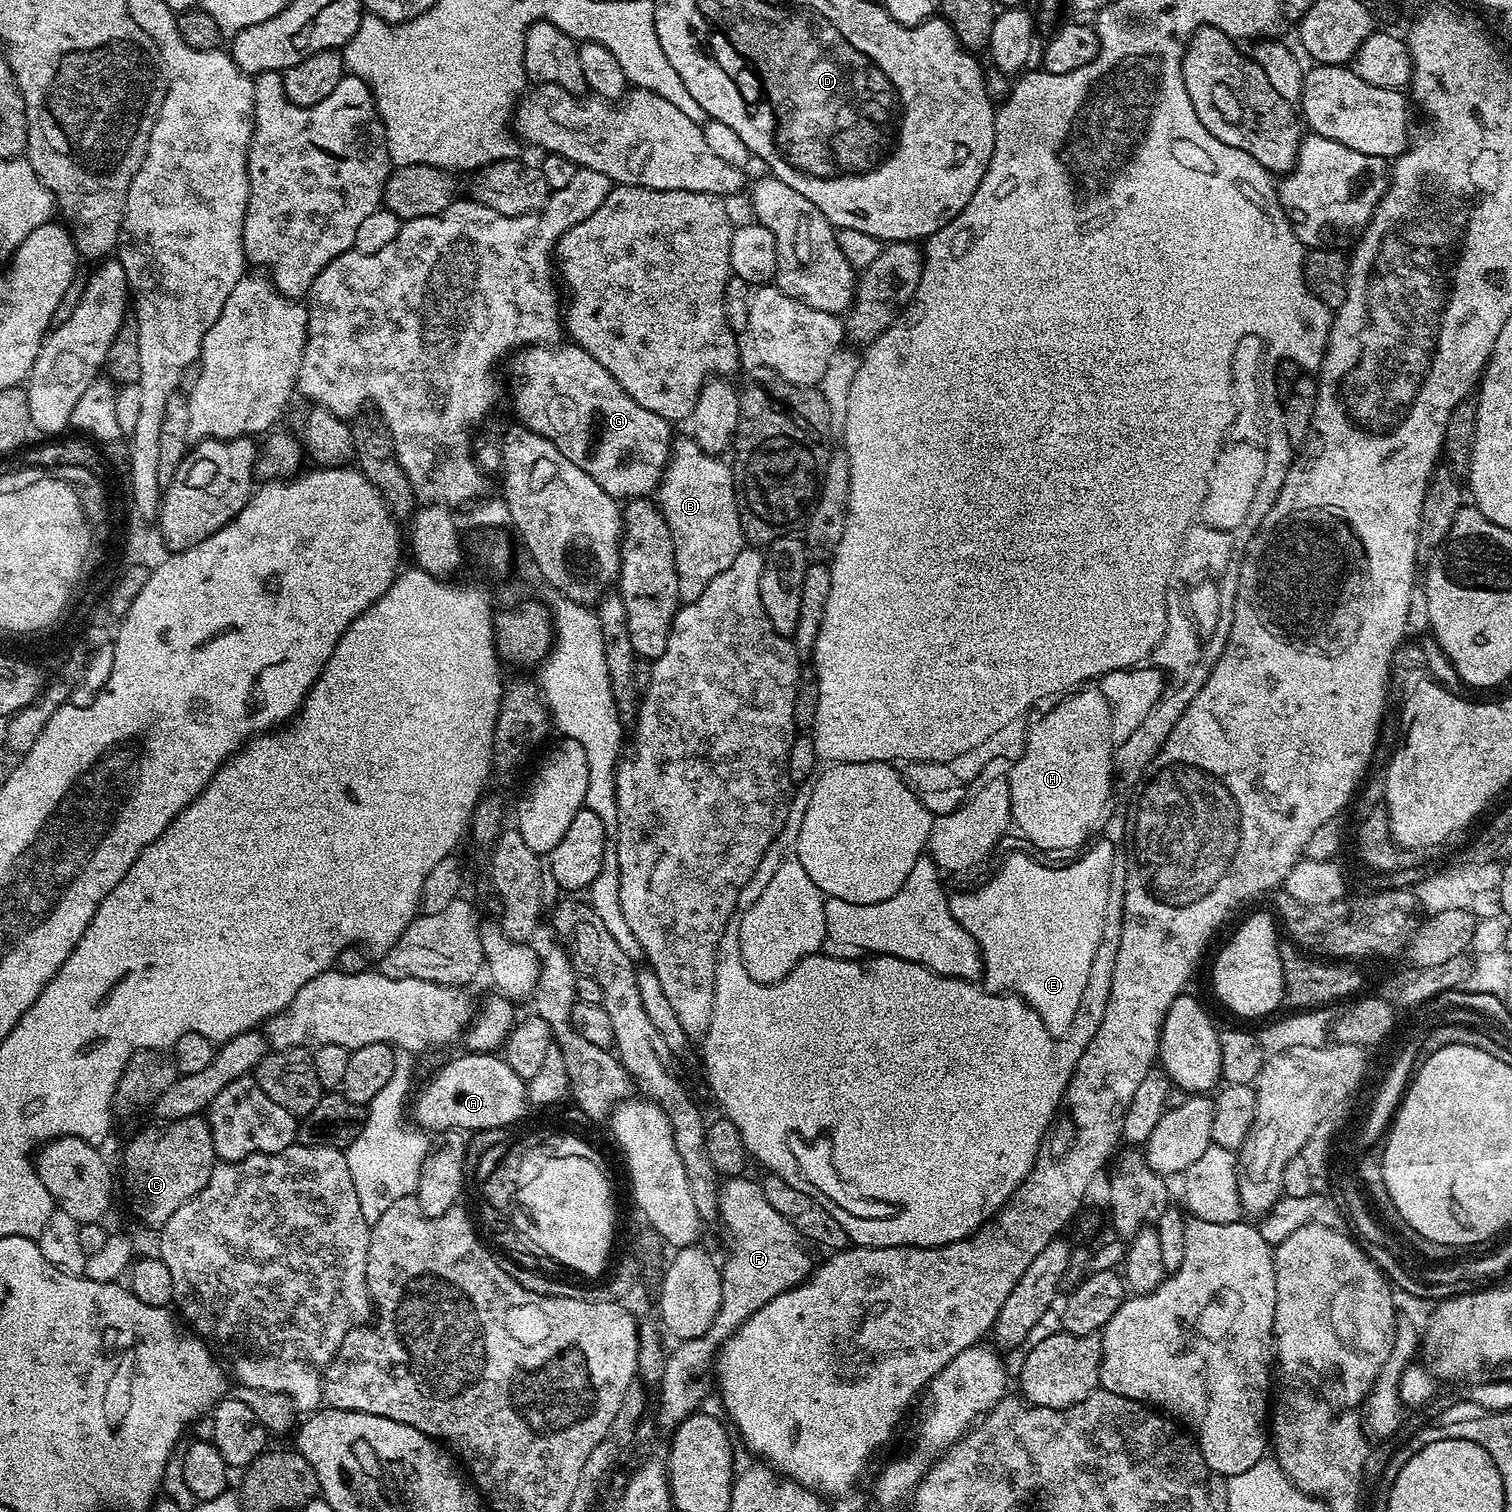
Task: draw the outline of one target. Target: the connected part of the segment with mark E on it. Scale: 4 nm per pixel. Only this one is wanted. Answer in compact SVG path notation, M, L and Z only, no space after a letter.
M1093 843L1077 864L1064 864L1061 868L1047 868L1031 860L1031 855L1013 851L981 888L973 892L953 891L948 898L954 918L980 948L980 957L984 959L983 991L1021 997L1038 1014L1038 1018L1042 1018L1046 1030L1055 1040L1063 1040L1072 1034L1072 1023L1094 966L1094 954L1098 954L1098 946L1102 942L1102 926L1108 913L1107 898L1112 885L1114 850L1112 844L1101 843Z

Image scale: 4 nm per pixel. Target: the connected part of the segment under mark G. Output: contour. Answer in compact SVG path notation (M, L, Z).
M571 342L563 346L529 346L516 358L516 365L512 368L516 375L512 408L527 431L538 432L549 440L574 462L574 466L586 470L586 474L590 474L590 478L594 478L594 482L598 482L598 486L602 486L602 490L618 502L629 498L648 498L659 489L674 443L673 425L669 421L638 406L638 402L634 402L634 398L618 386L616 379L600 362Z

